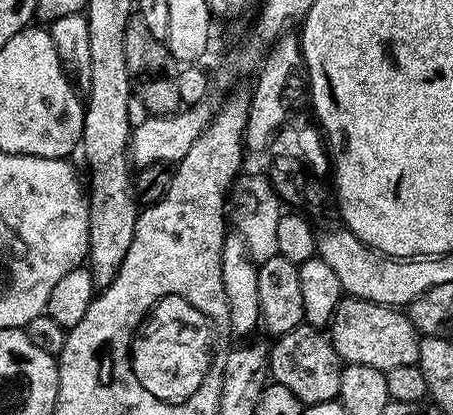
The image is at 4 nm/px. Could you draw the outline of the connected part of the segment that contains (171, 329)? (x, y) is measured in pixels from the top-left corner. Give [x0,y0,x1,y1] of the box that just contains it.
[126,292,216,398]

